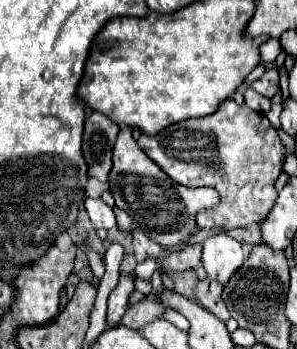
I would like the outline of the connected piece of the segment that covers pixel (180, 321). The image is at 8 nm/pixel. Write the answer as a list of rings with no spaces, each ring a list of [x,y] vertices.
[[[170,308],[170,310],[166,310],[166,312],[162,314],[162,318],[164,318],[164,320],[168,320],[168,322],[172,322],[174,326],[178,326],[180,330],[188,332],[188,320],[186,320],[186,318],[184,318],[184,314],[180,314],[178,310]]]

